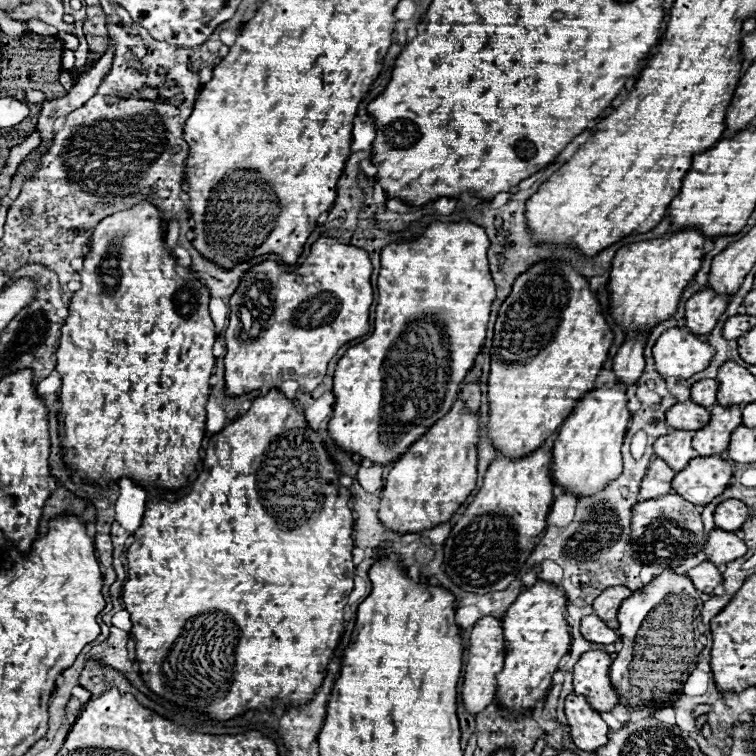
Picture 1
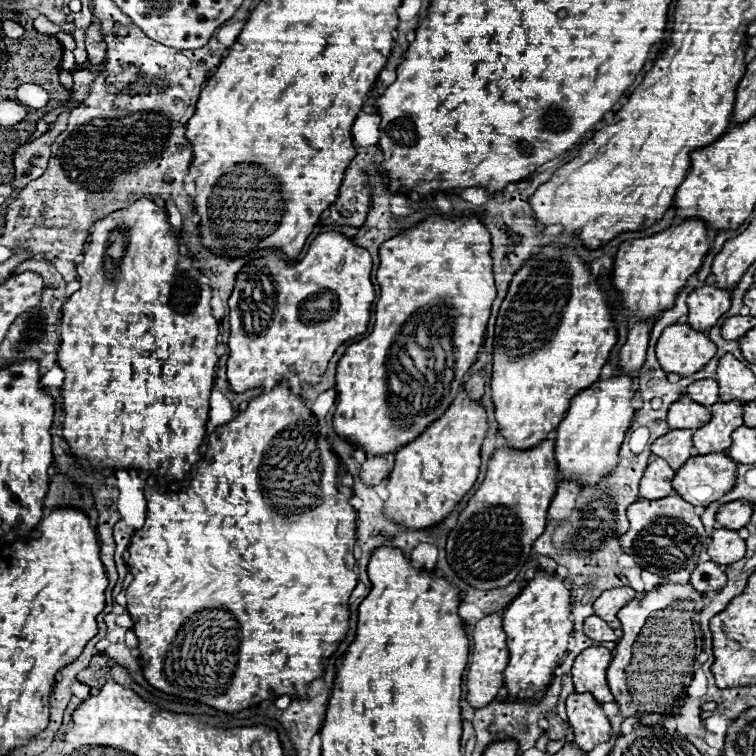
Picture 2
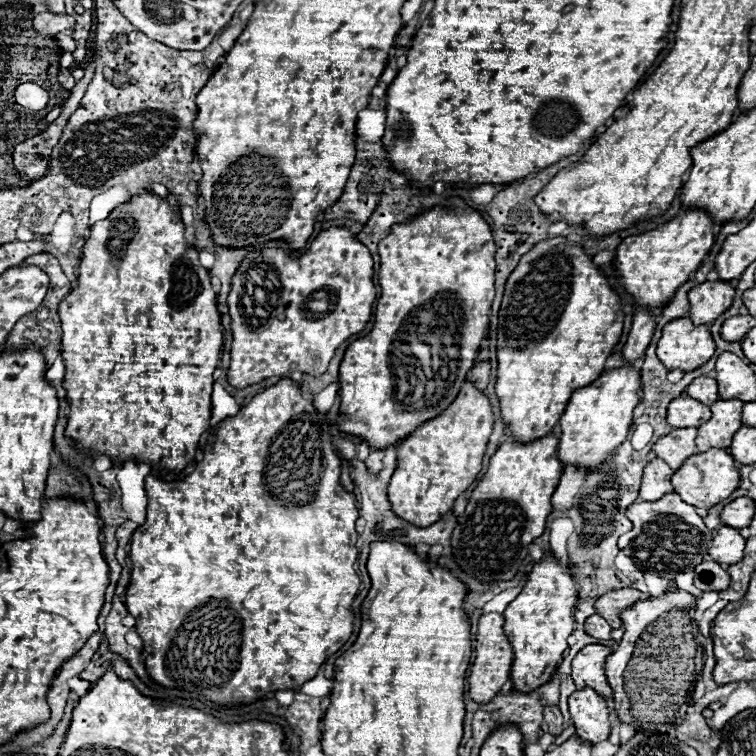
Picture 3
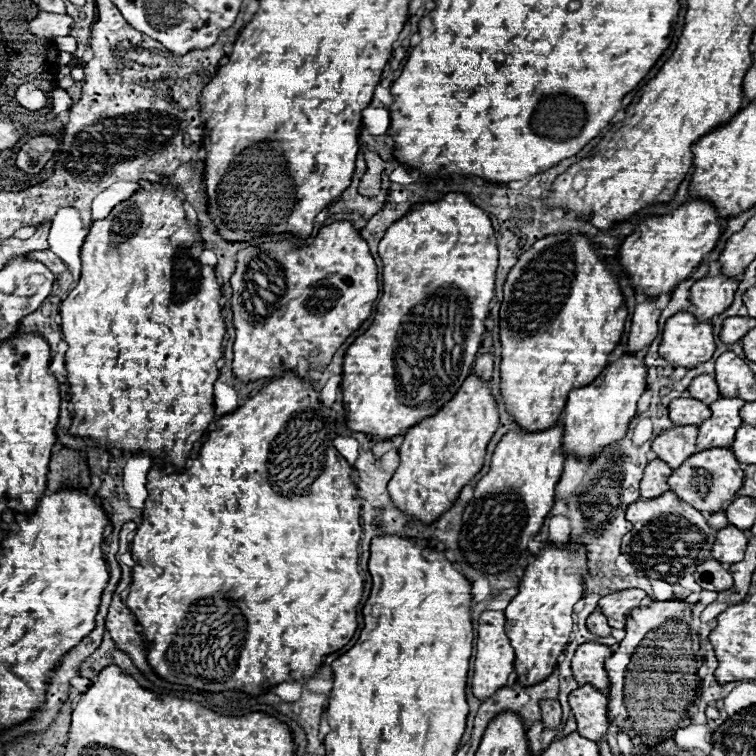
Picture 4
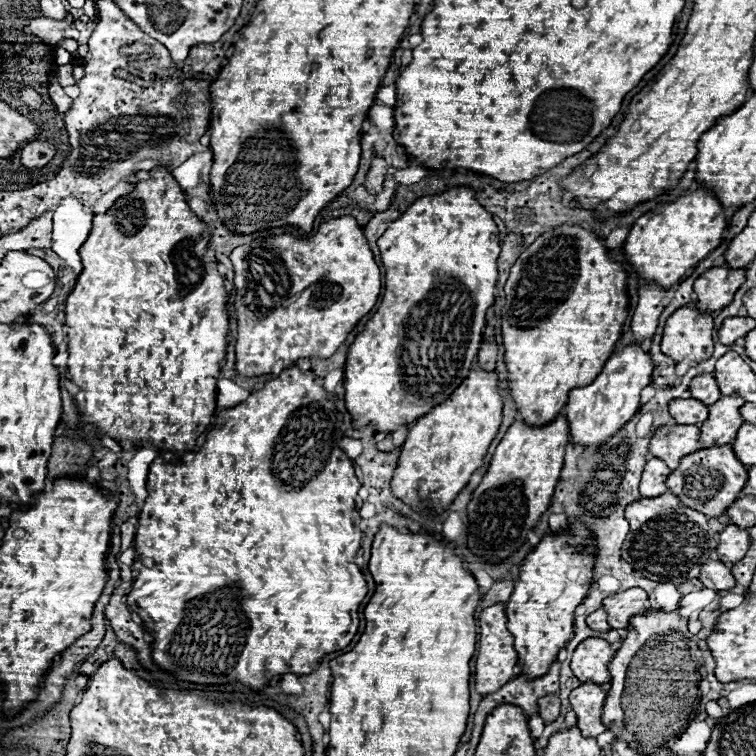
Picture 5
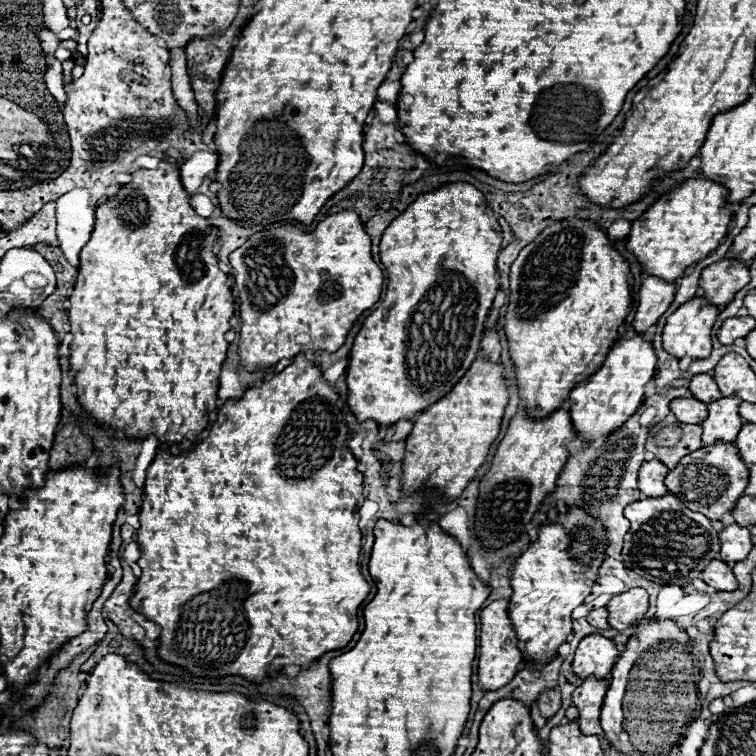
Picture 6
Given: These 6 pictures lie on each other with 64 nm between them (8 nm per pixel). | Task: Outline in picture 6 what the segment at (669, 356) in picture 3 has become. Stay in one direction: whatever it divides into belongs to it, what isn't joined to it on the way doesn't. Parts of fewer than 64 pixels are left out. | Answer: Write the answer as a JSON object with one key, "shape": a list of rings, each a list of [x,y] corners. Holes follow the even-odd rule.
{"shape":[[[692,298],[668,316],[662,346],[674,358],[690,356],[694,360],[708,358],[712,352],[712,326],[718,308],[710,306],[706,298]]]}

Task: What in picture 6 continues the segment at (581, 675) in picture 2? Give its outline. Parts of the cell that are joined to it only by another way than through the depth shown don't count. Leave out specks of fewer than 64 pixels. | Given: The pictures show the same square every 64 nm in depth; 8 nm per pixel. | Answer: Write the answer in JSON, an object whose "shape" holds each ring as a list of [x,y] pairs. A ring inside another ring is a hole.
{"shape":[[[590,634],[580,640],[572,662],[572,670],[580,678],[596,676],[600,680],[606,680],[612,670],[612,662],[616,662],[616,658],[618,658],[618,650],[612,640],[600,634]]]}

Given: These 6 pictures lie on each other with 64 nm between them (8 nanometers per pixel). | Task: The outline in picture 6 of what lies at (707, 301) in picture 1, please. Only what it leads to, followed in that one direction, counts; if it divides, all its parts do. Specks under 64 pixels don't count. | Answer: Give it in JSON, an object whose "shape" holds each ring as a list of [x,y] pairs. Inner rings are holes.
{"shape":[[[722,260],[702,270],[700,292],[712,306],[726,306],[732,302],[734,294],[750,282],[750,272],[746,264],[736,260]]]}

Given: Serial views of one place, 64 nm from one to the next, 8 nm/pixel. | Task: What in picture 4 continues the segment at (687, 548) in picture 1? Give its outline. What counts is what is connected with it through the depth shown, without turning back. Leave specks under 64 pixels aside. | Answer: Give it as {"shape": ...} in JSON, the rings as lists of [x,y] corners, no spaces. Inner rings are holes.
{"shape":[[[666,492],[654,500],[638,500],[626,510],[626,518],[632,522],[632,530],[622,538],[622,554],[648,574],[648,578],[660,578],[670,584],[676,584],[680,576],[692,574],[698,562],[710,556],[714,532],[706,524],[704,516],[682,502],[676,494]]]}

